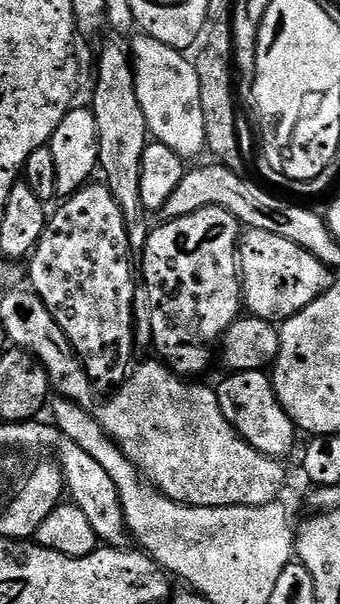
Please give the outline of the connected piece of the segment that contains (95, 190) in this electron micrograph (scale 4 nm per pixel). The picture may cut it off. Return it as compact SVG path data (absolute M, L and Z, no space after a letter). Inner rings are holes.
M90 181L68 196L57 212L48 216L43 237L27 260L28 286L47 305L51 317L63 329L67 341L81 361L81 368L90 384L104 393L121 386L131 374L133 351L133 297L136 293L135 260L130 255L131 244L123 210L111 189L101 181Z

